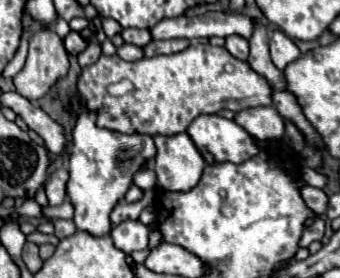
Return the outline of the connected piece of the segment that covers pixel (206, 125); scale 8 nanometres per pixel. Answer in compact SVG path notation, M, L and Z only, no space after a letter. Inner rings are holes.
M200 115L192 121L190 139L208 163L244 163L260 153L260 147L244 127L220 115Z

